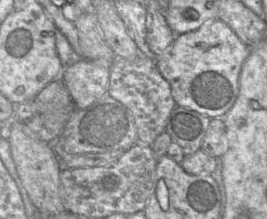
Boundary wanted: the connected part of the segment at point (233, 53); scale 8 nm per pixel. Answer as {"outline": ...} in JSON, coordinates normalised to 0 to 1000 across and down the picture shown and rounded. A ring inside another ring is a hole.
{"outline":[[[820,82],[775,91],[742,132],[655,160],[648,192],[581,260],[599,338],[629,370],[659,484],[783,539],[835,534],[895,425],[895,352],[940,219]]]}

